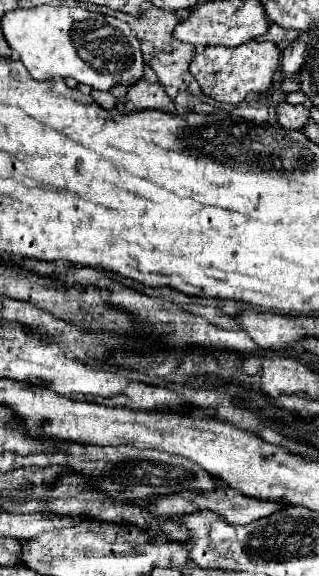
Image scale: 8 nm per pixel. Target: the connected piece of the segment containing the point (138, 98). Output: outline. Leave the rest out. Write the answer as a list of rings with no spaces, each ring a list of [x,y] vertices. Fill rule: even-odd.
[[[145,77],[139,81],[139,85],[133,85],[127,91],[127,97],[123,103],[117,103],[119,113],[135,113],[145,109],[157,109],[165,113],[177,113],[175,103],[167,97],[165,89],[161,85],[149,83]]]

